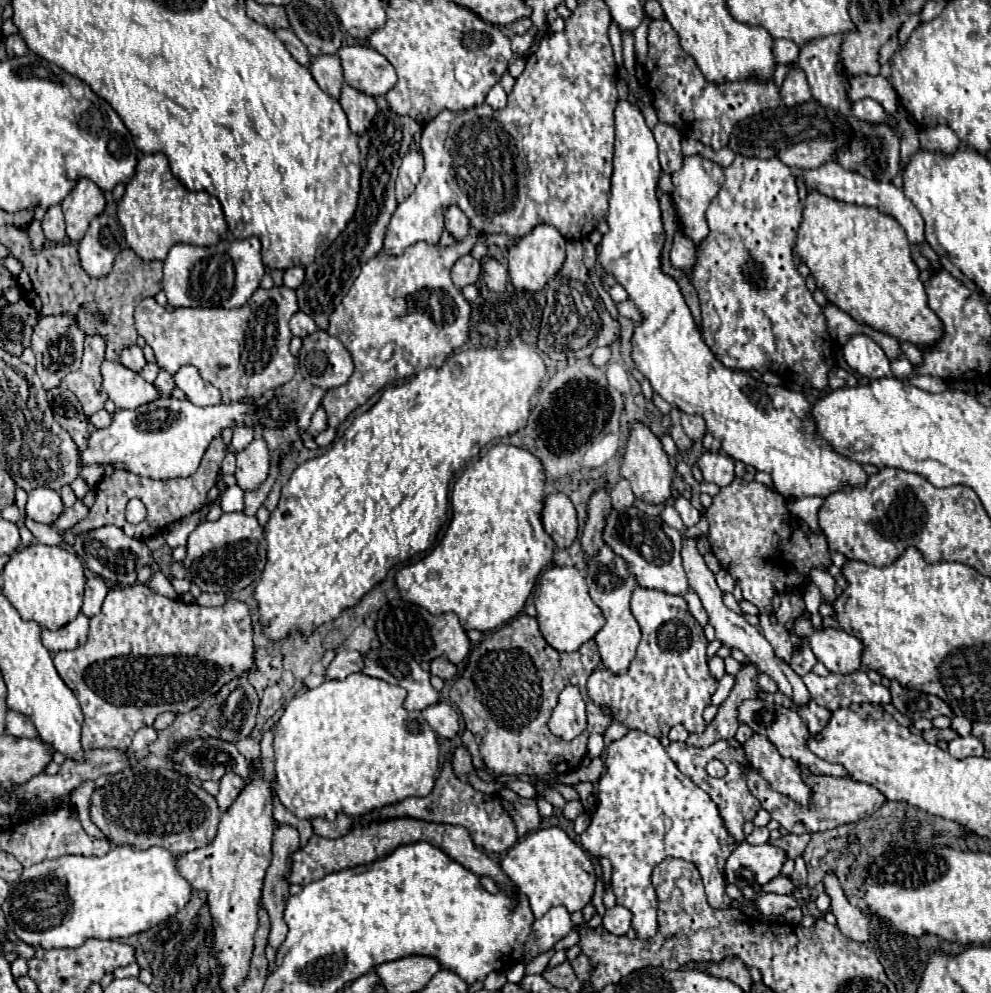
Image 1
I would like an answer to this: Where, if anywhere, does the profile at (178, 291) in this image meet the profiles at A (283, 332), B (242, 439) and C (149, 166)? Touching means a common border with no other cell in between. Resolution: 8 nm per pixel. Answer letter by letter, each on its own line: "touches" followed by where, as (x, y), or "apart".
A: touches (218, 306)
B: apart
C: touches (191, 244)

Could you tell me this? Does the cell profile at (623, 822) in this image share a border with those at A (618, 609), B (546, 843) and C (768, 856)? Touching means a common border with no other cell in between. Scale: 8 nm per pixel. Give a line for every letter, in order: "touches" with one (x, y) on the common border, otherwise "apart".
A: apart
B: touches (585, 850)
C: touches (725, 863)

